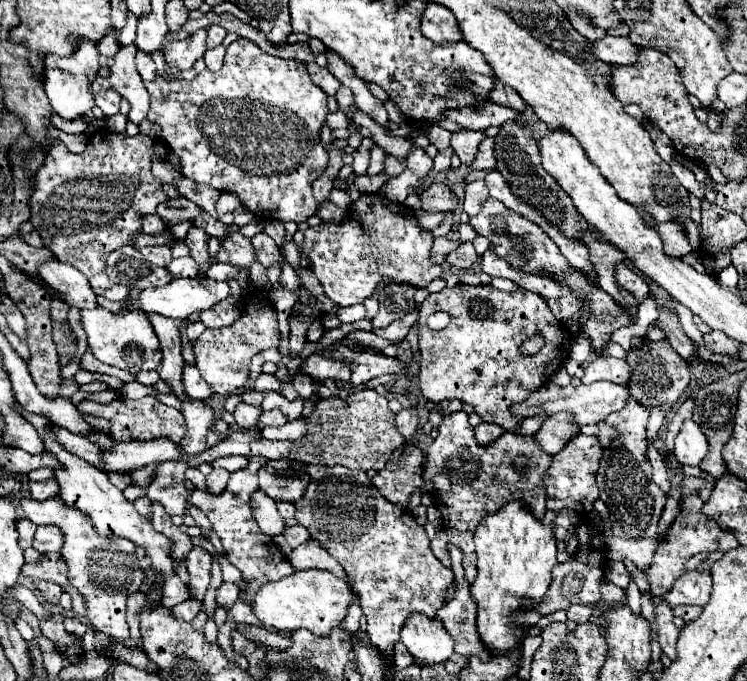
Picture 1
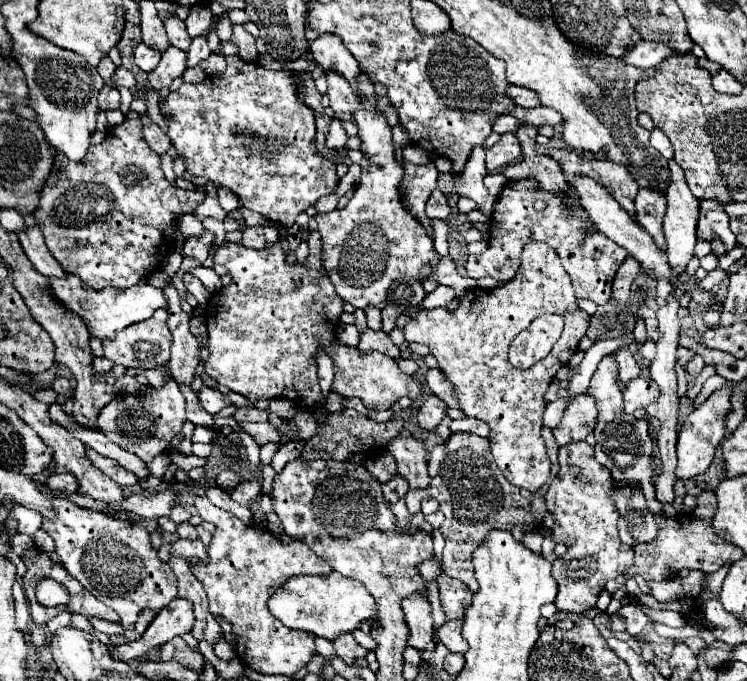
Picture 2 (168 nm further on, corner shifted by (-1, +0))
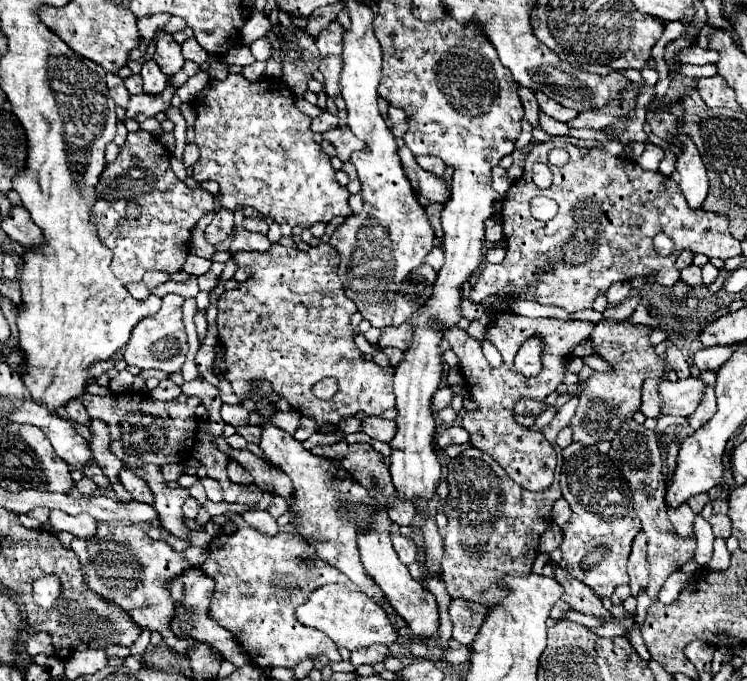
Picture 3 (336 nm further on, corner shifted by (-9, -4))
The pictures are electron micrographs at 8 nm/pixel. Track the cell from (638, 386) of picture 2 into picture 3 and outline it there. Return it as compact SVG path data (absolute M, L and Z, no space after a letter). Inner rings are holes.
M687 378L679 382L663 380L659 384L661 398L661 414L673 416L689 416L697 408L705 384L699 378Z

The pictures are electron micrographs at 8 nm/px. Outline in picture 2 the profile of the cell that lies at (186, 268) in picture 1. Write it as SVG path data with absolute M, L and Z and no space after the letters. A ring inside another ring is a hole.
M203 230L201 236L191 236L185 240L185 256L195 258L199 264L203 264L209 256L209 248L215 242L215 234L209 230Z

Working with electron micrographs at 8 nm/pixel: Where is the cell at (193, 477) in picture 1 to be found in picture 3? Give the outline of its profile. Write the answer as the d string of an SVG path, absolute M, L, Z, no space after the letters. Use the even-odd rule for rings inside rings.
M253 510L253 512L243 512L243 520L253 526L255 530L263 532L263 534L277 534L279 532L279 526L277 522L271 518L271 514L267 510Z

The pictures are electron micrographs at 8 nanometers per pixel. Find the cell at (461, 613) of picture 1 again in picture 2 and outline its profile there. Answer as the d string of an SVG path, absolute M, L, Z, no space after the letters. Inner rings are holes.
M449 620L449 622L445 622L445 624L439 628L437 634L439 634L441 642L443 642L451 652L465 654L465 652L467 652L467 642L465 642L465 638L461 636L461 626L463 626L461 620Z

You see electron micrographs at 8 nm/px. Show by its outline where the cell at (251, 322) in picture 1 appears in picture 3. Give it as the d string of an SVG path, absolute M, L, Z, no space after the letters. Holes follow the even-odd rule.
M273 242L267 252L235 252L233 262L237 264L237 268L251 270L251 276L235 290L223 292L223 296L219 298L217 328L219 340L225 348L223 376L231 382L233 392L241 402L269 396L269 392L263 392L259 386L255 386L255 382L269 382L271 394L285 398L295 410L315 418L319 426L323 426L325 422L337 424L341 418L355 416L357 412L365 412L367 416L381 416L385 410L395 408L395 368L383 368L375 362L361 360L361 352L357 352L357 346L353 342L349 320L357 312L357 306L341 290L341 282L337 278L339 254L331 244L321 242L303 252L299 248L287 248L279 242ZM327 376L333 376L339 384L339 390L331 402L313 396L313 384Z

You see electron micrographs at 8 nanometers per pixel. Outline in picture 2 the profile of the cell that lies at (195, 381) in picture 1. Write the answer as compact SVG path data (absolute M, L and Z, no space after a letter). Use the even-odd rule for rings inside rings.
M209 386L201 388L201 392L199 392L197 396L199 396L201 406L203 406L209 414L213 414L213 416L215 416L221 408L225 408L225 406L233 406L233 402L231 402L227 396L223 396L221 392L217 392L217 390L209 388Z

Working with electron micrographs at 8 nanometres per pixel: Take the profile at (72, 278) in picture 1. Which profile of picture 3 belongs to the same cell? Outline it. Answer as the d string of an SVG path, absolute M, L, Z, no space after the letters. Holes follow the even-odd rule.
M15 206L9 216L3 216L1 228L3 228L3 232L7 236L17 240L25 248L31 248L31 246L37 248L37 246L45 244L43 230L31 220L29 212L25 208L21 208L21 206Z

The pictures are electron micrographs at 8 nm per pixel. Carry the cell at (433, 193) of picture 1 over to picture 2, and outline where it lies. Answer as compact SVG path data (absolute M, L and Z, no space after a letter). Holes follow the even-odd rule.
M435 190L435 192L429 196L429 200L427 200L427 216L429 216L429 218L447 220L449 212L451 212L451 208L449 208L449 204L447 204L447 198L445 198L439 190Z

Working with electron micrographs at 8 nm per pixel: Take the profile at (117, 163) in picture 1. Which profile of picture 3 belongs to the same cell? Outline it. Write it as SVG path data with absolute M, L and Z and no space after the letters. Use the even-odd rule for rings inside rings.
M137 130L127 136L125 144L119 148L117 160L109 162L101 172L95 190L97 200L91 208L91 222L97 226L97 236L101 238L101 242L109 250L113 250L111 270L123 286L131 282L141 282L141 276L145 272L179 272L189 254L191 228L215 208L211 192L201 188L191 190L173 174L169 166L169 150L159 142L159 138L149 134L147 130Z

